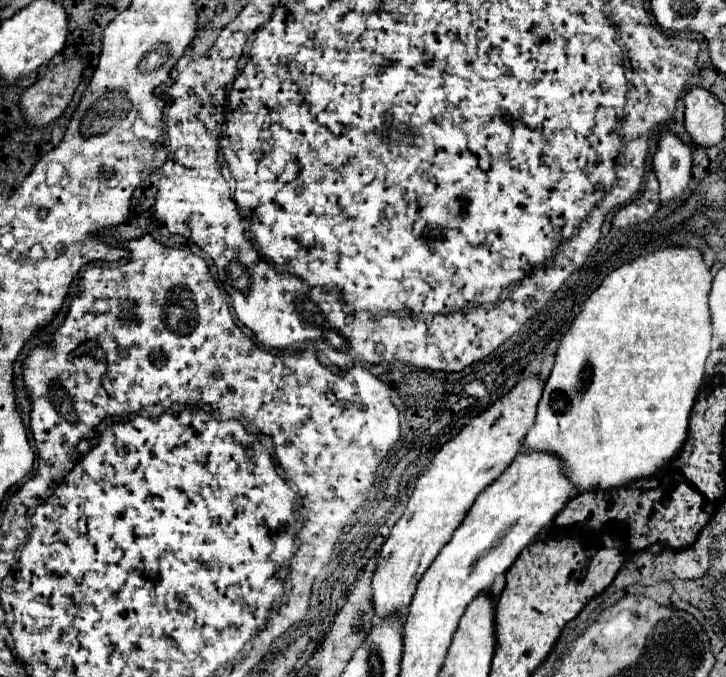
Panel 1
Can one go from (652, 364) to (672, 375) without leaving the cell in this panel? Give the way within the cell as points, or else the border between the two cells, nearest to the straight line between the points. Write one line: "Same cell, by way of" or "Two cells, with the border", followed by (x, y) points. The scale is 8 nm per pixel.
Same cell, by way of (665, 363)

